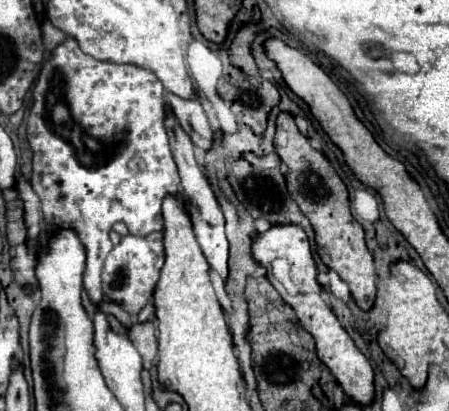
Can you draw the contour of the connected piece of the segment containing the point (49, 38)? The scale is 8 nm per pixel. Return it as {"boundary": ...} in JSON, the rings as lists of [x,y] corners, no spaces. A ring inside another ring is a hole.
{"boundary":[[[46,21],[46,23],[42,23],[42,39],[44,39],[44,47],[52,51],[58,43],[64,41],[64,33],[60,29],[56,29],[50,21]]]}

